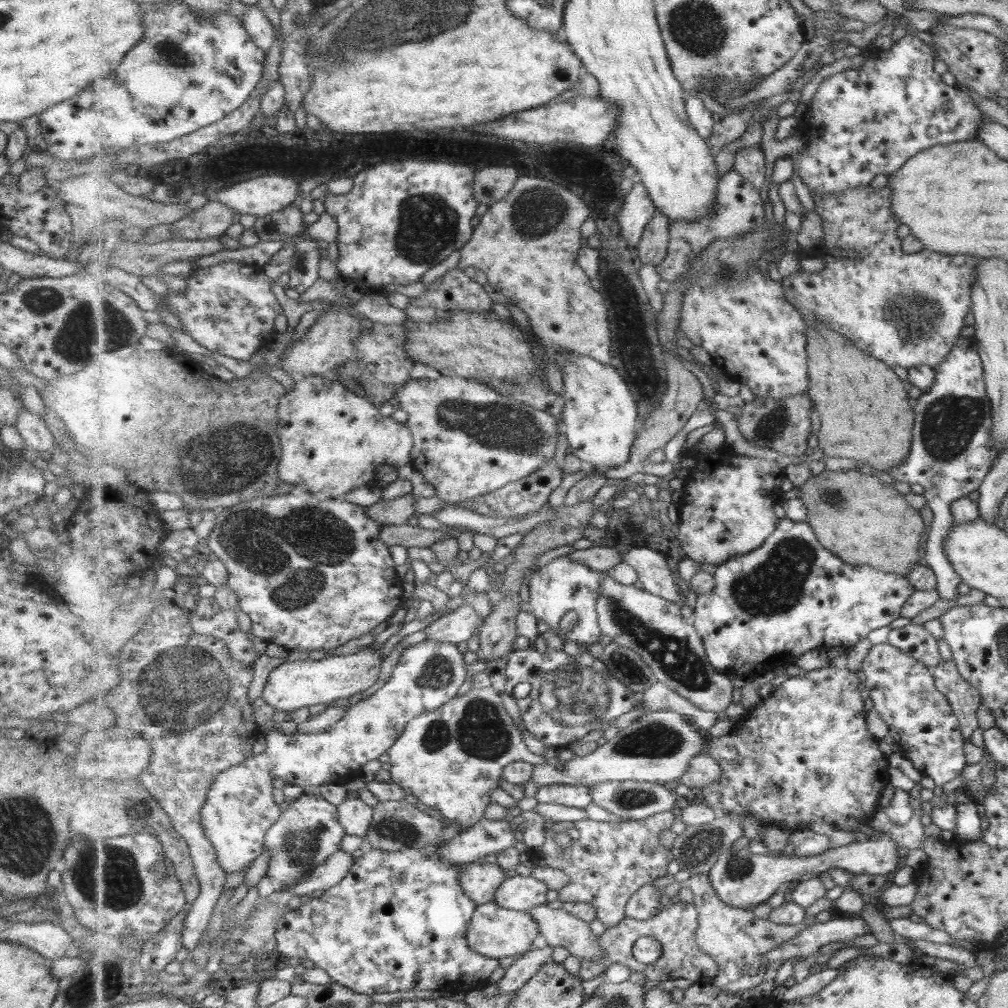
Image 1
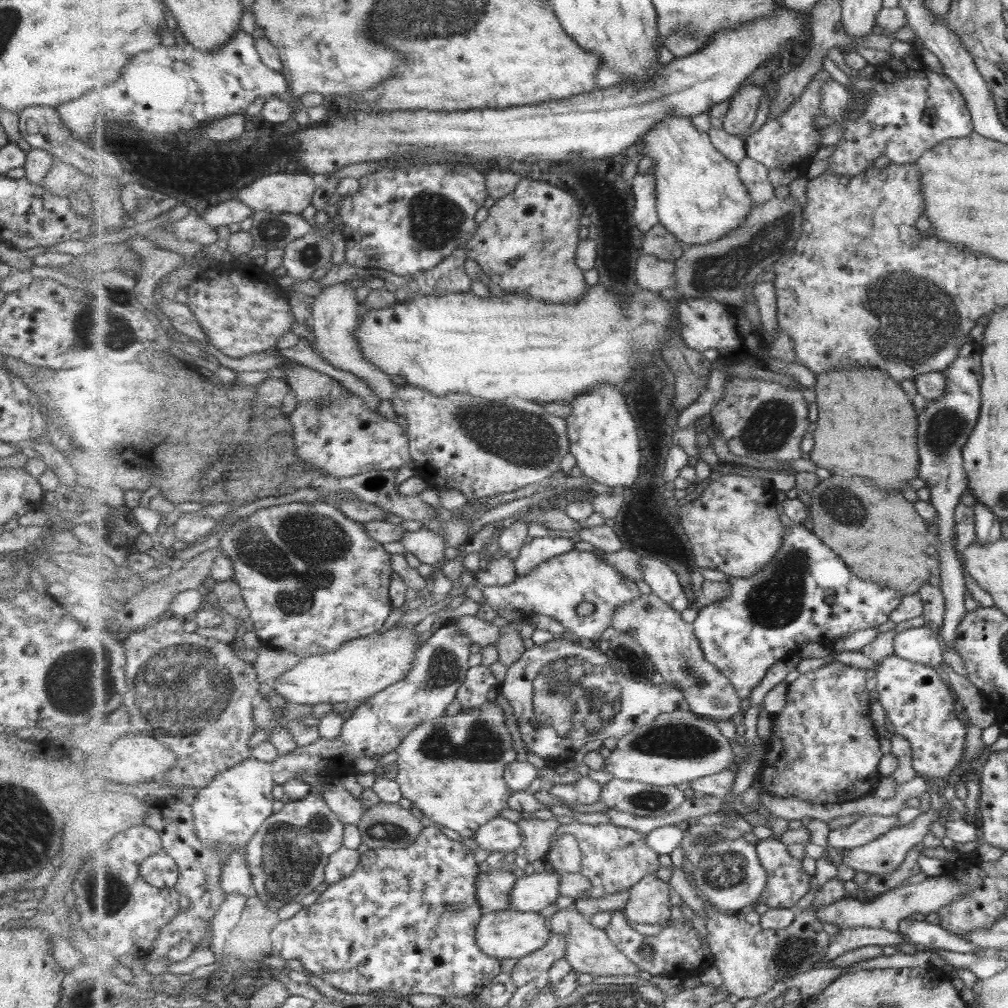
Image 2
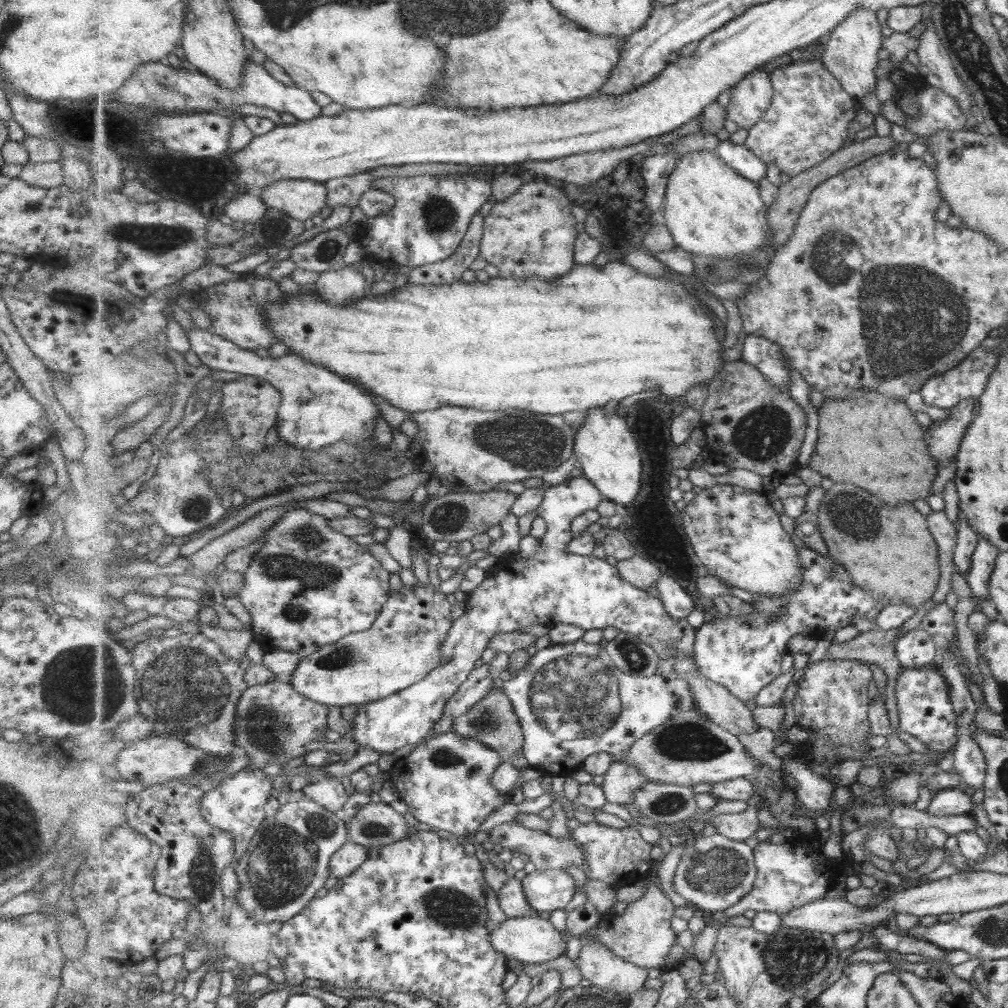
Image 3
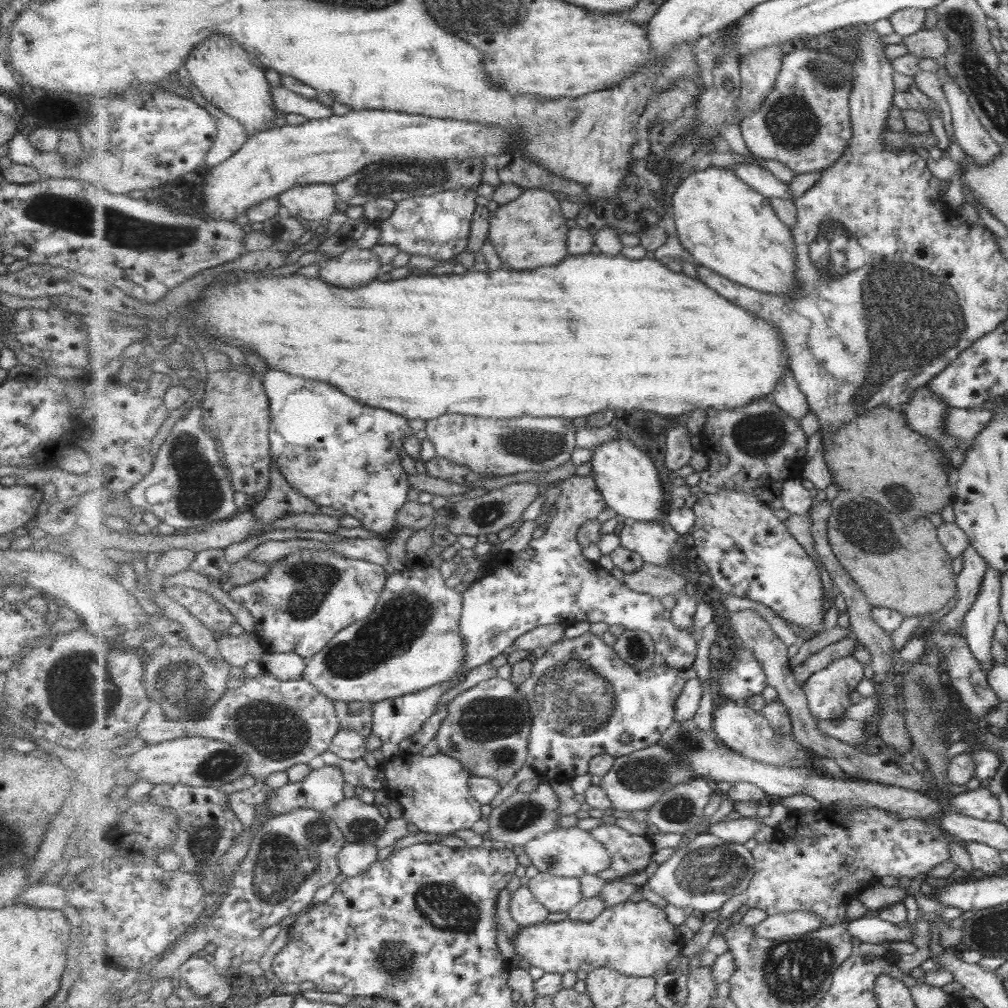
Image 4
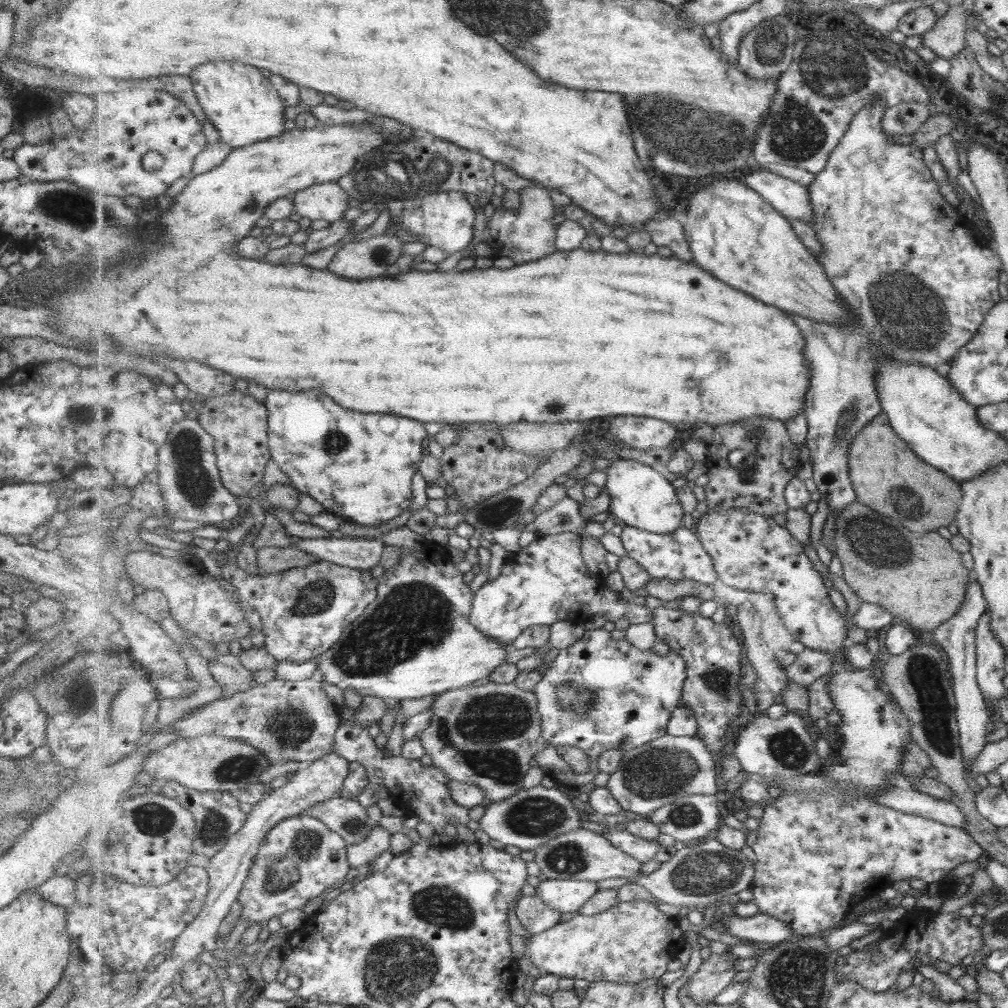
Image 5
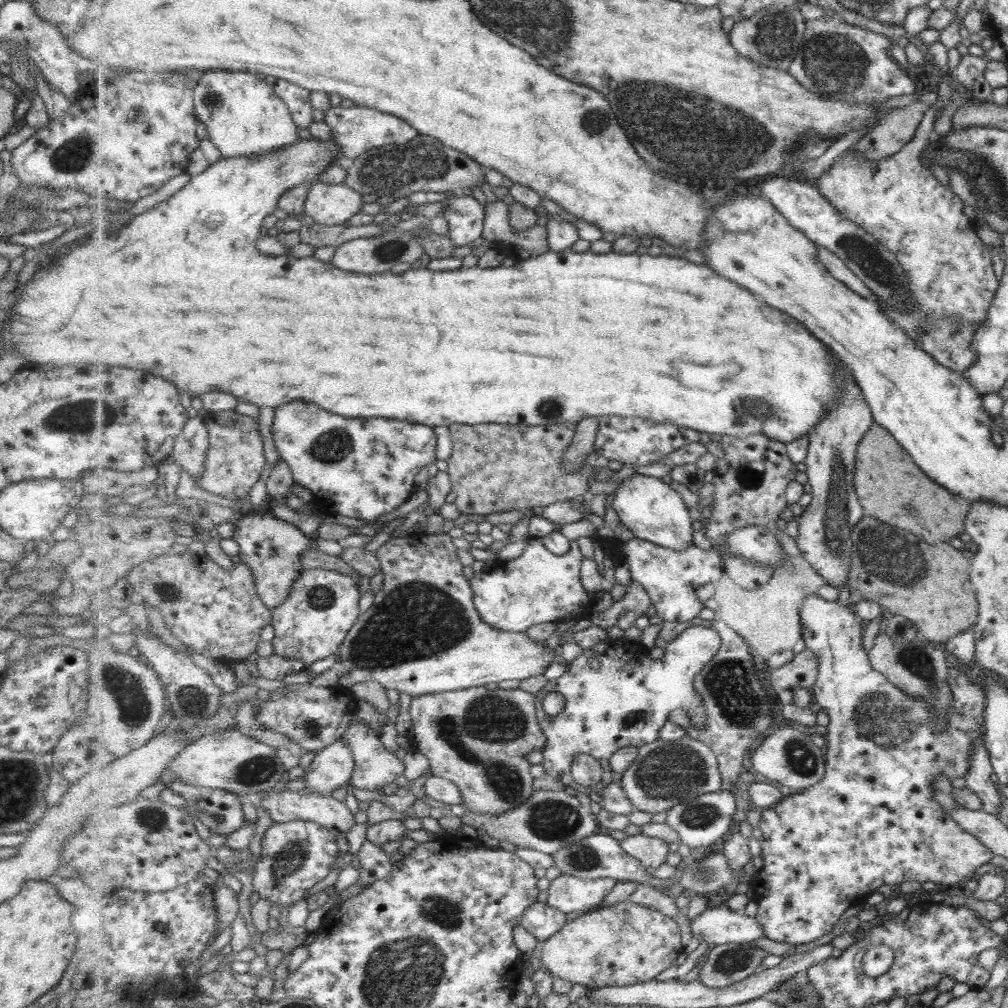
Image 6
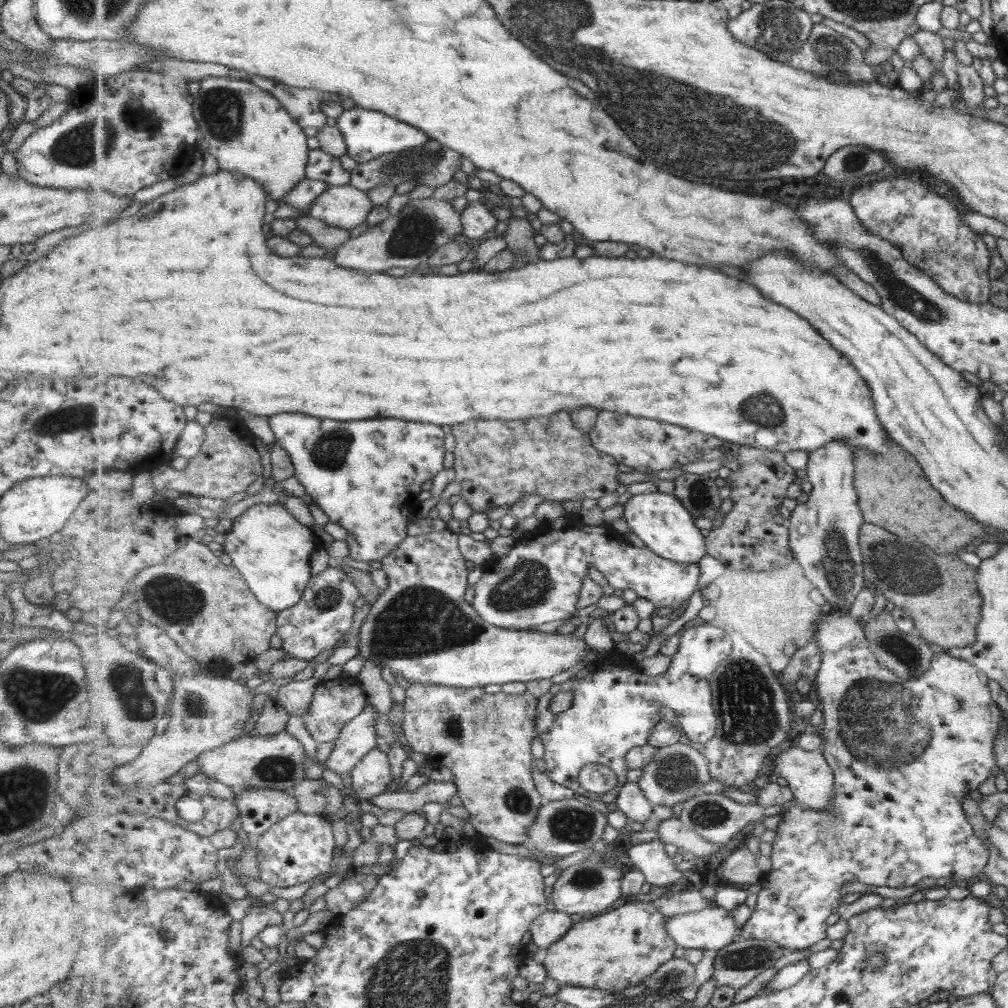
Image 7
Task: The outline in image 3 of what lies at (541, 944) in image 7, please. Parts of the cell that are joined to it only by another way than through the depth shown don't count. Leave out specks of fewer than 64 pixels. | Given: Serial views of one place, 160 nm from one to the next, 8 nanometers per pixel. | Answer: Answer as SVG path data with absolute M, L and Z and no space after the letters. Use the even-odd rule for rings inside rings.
M517 878L507 879L497 894L499 906L508 918L537 914L529 904L522 881L517 880Z

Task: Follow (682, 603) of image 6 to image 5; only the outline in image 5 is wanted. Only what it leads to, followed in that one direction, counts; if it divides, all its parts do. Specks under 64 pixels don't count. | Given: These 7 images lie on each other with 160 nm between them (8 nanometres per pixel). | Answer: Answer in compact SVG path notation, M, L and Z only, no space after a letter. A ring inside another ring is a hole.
M625 525L620 538L628 556L644 566L652 578L670 578L671 580L687 578L705 584L713 584L719 578L712 556L705 550L695 529L687 530L682 527L672 534L663 535Z

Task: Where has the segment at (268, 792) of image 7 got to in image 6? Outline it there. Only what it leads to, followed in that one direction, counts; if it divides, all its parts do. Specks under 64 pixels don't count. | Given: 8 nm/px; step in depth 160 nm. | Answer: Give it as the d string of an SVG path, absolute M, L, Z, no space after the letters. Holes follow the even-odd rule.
M289 791L269 792L268 797L261 801L273 822L291 822L297 819L309 819L318 822L328 828L333 835L345 836L355 826L355 816L347 808L344 802L328 795L320 795L318 792Z

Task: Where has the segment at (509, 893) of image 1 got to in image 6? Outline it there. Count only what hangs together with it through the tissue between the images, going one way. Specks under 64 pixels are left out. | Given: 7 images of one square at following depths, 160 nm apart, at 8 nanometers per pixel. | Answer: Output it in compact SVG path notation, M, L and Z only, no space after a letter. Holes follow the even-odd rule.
M561 874L550 883L547 903L567 914L593 911L595 908L589 906L602 904L617 883L614 878L584 879Z

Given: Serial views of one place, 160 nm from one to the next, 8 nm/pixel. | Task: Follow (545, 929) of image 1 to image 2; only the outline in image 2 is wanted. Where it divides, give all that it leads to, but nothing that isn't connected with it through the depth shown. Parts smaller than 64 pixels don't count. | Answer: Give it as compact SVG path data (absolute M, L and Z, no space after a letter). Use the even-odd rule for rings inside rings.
M571 904L564 909L559 909L547 919L547 922L553 933L560 934L566 938L566 958L576 974L589 973L594 976L609 977L637 974L639 972L639 968L631 963L631 960L611 942L607 931L593 926L589 918L585 914L581 914L575 905Z

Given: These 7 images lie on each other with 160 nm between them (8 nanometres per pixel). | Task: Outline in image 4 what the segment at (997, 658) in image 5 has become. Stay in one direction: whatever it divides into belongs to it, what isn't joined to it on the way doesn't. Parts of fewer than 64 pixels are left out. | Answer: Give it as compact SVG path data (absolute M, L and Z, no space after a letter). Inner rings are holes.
M986 564L977 596L961 620L960 634L982 671L988 671L995 663L991 655L991 637L993 628L1000 621L1000 576Z

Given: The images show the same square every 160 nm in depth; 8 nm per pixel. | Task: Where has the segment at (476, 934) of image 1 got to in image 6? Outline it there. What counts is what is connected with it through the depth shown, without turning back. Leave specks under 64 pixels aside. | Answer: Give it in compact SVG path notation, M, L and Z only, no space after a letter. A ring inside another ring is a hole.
M631 900L581 915L549 940L541 942L543 968L554 978L584 985L591 990L623 987L653 981L682 959L681 930L675 919L653 907Z

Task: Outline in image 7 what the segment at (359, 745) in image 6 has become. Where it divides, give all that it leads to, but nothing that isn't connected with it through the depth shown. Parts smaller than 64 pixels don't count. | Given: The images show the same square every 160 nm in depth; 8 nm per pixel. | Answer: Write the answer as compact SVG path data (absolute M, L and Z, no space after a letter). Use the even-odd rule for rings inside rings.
M376 746L351 772L354 792L367 799L385 793L393 779L392 769L388 753Z

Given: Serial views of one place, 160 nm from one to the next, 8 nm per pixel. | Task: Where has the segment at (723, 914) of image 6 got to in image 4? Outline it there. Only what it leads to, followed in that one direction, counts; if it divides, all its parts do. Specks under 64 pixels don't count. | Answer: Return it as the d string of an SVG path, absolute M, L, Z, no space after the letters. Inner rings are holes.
M798 910L797 912L769 915L753 930L763 938L777 940L794 934L807 934L824 926L824 920L816 912Z

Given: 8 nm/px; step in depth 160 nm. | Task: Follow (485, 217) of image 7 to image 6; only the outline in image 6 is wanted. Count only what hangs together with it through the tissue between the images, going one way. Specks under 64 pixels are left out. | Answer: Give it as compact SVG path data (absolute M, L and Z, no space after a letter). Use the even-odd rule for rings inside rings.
M467 192L456 193L455 197L445 200L449 204L443 215L448 222L447 236L456 246L465 246L483 238L486 205Z

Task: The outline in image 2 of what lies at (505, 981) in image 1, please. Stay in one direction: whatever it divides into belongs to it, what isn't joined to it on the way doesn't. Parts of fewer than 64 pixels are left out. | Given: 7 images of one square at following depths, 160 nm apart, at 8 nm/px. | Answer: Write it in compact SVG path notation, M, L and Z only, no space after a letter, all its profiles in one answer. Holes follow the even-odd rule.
M552 933L545 946L536 953L524 956L516 962L511 974L515 986L518 988L533 982L541 972L548 972L557 961L566 958L567 941L564 936Z

